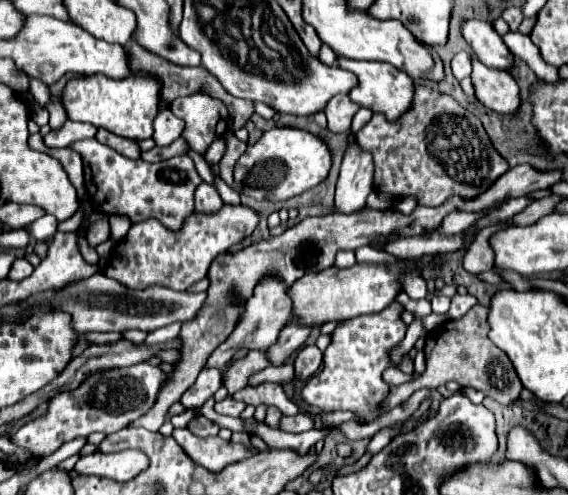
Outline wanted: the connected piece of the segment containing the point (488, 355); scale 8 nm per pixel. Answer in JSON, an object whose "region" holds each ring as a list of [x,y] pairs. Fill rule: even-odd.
{"region":[[[473,306],[463,318],[459,320],[447,320],[445,324],[437,326],[427,338],[425,338],[425,354],[427,354],[427,370],[421,378],[413,382],[417,388],[439,388],[445,382],[453,380],[461,386],[471,386],[475,390],[481,390],[485,396],[493,398],[499,404],[509,406],[511,402],[519,400],[523,384],[519,382],[519,376],[515,374],[515,368],[507,354],[499,350],[489,338],[487,338],[487,306]]]}

